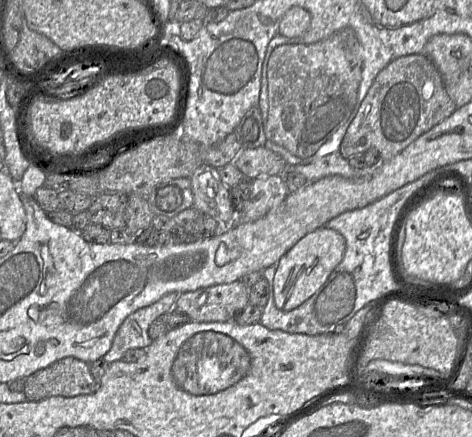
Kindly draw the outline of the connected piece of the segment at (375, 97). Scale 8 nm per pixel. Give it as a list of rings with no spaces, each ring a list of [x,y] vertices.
[[[424,53],[399,57],[375,77],[348,125],[338,152],[348,159],[368,150],[376,150],[386,162],[448,118],[456,109],[441,74]]]

